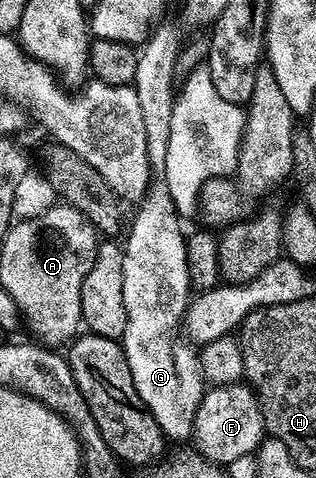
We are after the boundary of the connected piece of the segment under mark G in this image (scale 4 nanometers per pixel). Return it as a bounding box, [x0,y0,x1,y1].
[122,191,206,442]

